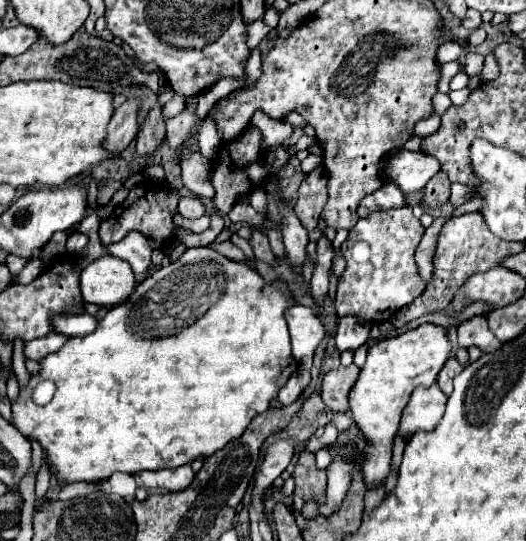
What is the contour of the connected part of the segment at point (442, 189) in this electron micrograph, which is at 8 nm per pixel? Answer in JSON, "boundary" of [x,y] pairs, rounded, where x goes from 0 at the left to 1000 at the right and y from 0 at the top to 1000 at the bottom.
{"boundary":[[[833,320],[806,346],[798,375],[810,379],[810,383],[817,383],[817,386],[829,386],[829,383],[844,379],[852,372],[852,364],[856,364],[856,335],[848,331],[848,323]]]}

